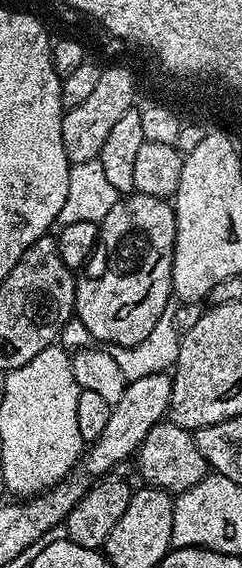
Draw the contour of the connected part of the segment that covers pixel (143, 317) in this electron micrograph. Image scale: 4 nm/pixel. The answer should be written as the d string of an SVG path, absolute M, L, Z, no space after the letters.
M128 193L120 196L117 203L113 203L113 208L109 210L109 215L105 215L105 219L100 221L99 241L95 245L95 250L91 252L91 257L87 264L83 266L78 274L75 283L75 312L80 326L91 337L96 337L96 342L102 343L107 347L126 347L128 345L136 345L145 339L145 335L149 335L149 331L153 331L153 327L157 327L157 319L161 319L161 315L168 312L169 305L167 300L172 300L173 290L171 287L171 268L173 267L173 255L175 254L175 211L170 200L154 197L153 195L145 195L144 193Z

